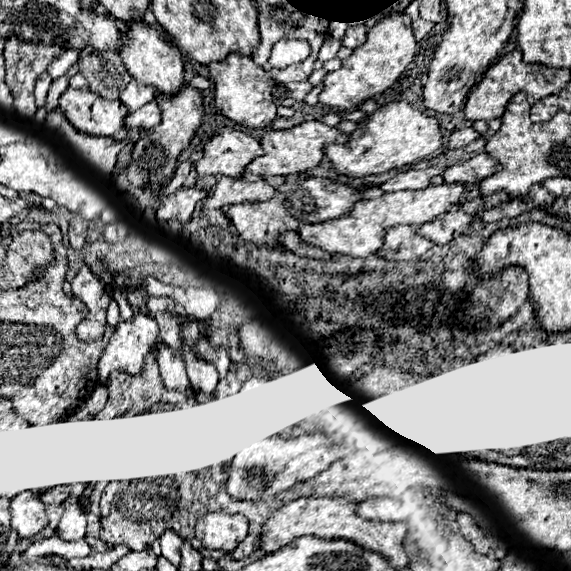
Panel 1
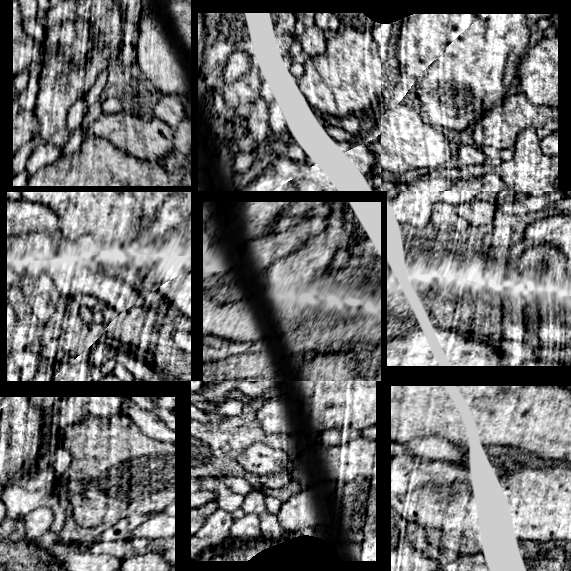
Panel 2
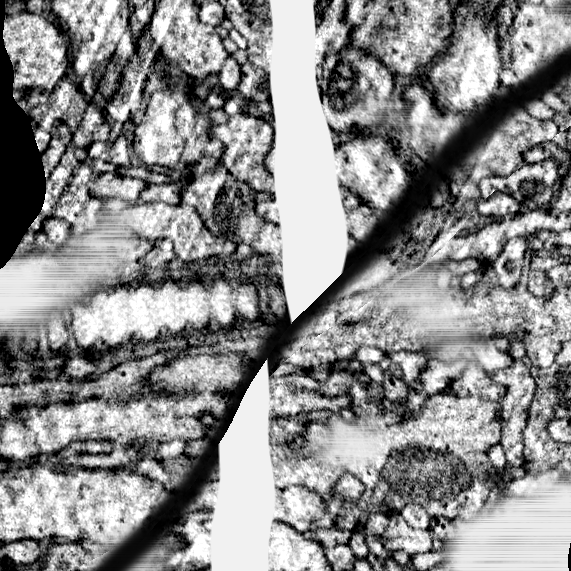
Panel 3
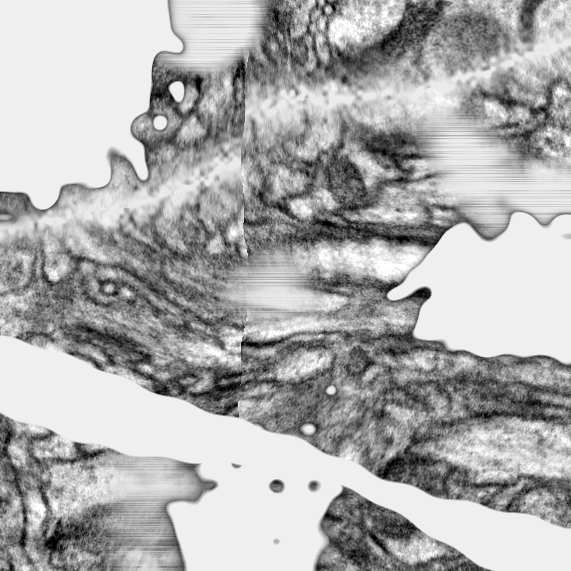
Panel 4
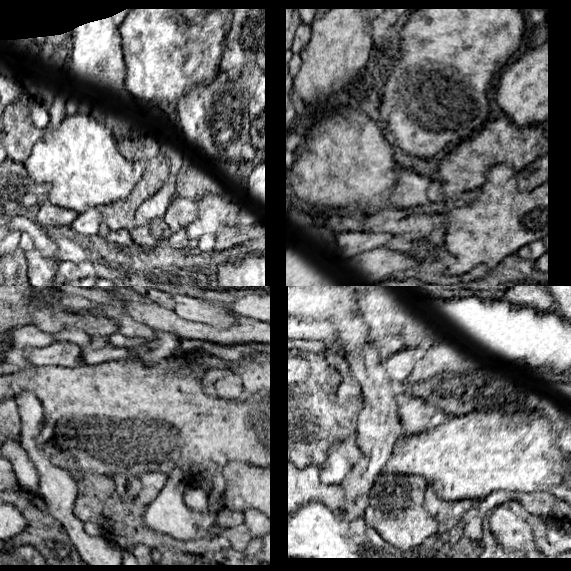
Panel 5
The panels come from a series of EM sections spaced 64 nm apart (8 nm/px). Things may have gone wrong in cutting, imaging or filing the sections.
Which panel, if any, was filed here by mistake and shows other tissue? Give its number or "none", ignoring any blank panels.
none

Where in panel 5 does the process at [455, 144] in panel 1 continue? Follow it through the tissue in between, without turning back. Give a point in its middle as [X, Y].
[410, 192]

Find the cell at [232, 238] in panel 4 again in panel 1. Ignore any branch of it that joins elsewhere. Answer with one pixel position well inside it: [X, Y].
[183, 205]

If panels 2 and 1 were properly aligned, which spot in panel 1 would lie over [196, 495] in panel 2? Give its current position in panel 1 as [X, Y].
[161, 560]

